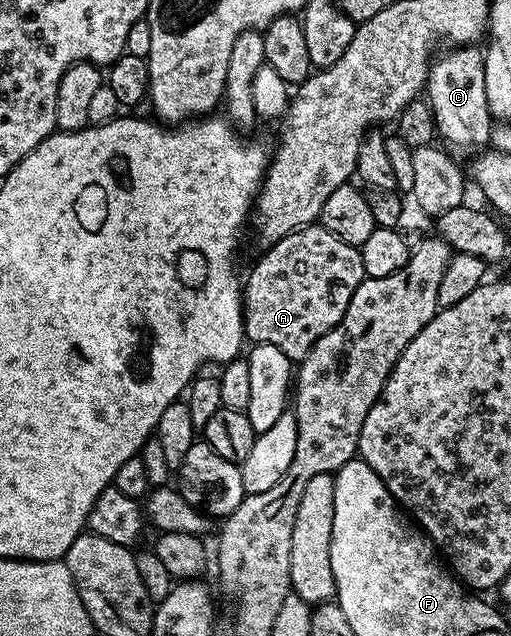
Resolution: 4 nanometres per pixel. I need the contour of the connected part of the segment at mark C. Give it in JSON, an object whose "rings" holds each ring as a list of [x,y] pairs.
{"rings":[[[455,46],[447,51],[451,52],[434,57],[431,67],[427,70],[425,85],[425,96],[435,115],[438,135],[441,140],[443,136],[444,145],[452,144],[447,145],[452,149],[482,149],[491,144],[493,131],[493,117],[489,110],[489,102],[485,98],[483,52],[475,46]]]}

